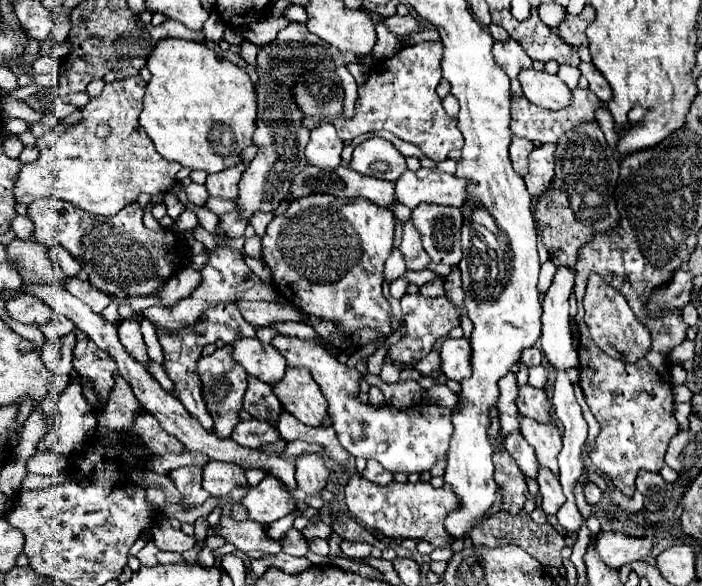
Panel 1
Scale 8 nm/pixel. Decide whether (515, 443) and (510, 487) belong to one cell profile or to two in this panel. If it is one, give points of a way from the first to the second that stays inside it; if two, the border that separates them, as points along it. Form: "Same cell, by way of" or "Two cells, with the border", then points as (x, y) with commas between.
Two cells, with the border (501, 446), (507, 449), (507, 452), (515, 459), (517, 466), (521, 468), (527, 478)

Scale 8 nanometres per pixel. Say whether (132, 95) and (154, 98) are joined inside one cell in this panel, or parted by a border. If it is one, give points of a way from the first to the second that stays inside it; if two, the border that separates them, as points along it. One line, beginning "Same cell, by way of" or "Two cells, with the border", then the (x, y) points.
Two cells, with the border (147, 84), (144, 108), (138, 119), (139, 124), (152, 140), (155, 150), (165, 160), (178, 162), (184, 167)

